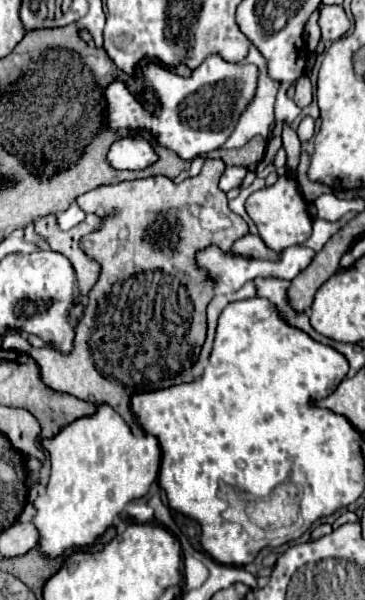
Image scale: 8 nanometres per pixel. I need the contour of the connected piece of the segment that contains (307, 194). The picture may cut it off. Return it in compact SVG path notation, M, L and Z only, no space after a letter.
M303 151L301 153L301 163L299 163L299 171L297 171L297 185L301 195L305 197L305 201L315 201L319 195L323 193L331 193L331 189L323 183L313 183L307 177L307 167L309 167L309 153Z

